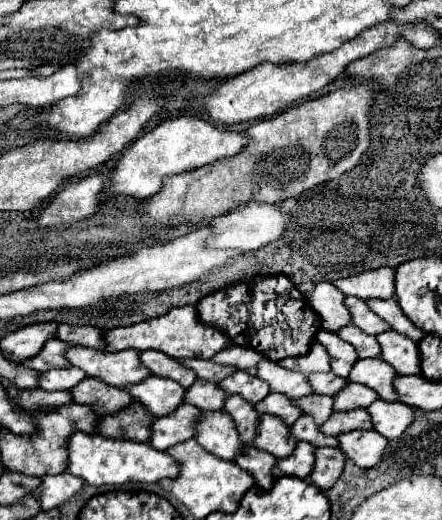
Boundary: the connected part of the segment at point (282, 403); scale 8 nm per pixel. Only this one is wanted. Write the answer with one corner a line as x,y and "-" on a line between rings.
268,393
260,403
254,405
254,409
260,415
270,413
274,417
280,417
286,425
292,425
302,415
302,411
298,407
294,407
292,401
282,393

